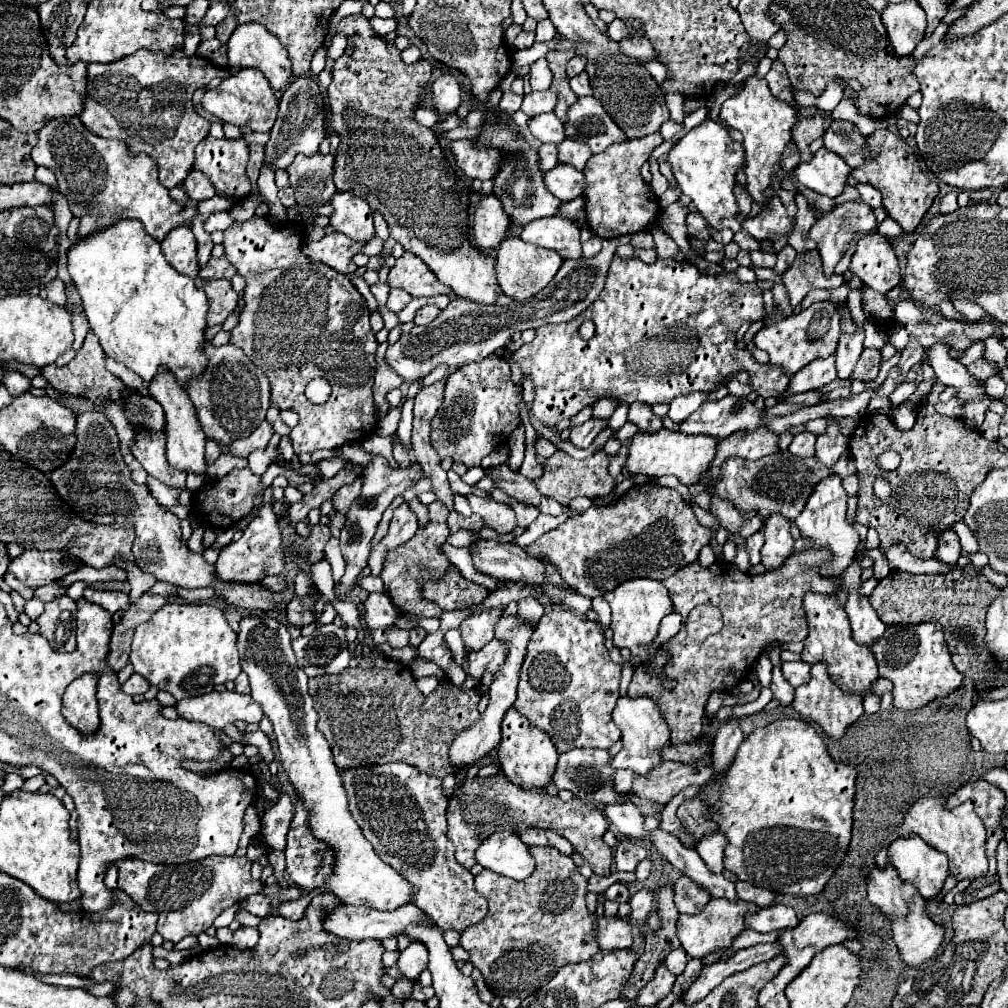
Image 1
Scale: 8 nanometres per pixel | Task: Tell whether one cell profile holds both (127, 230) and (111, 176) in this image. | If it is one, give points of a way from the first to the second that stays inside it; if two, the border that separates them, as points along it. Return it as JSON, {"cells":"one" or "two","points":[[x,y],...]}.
{"cells":"two","points":[[78,238],[89,238],[91,235],[104,231],[121,221],[134,219],[144,225],[145,231],[152,235],[155,241],[160,242]]}

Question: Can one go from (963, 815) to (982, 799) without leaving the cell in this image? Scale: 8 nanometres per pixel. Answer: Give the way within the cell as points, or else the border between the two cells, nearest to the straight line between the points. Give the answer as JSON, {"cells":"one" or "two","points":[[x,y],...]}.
{"cells":"two","points":[[947,798],[946,806],[949,809],[954,809],[966,802],[973,802],[974,810],[983,820],[986,829],[986,856],[988,864]]}

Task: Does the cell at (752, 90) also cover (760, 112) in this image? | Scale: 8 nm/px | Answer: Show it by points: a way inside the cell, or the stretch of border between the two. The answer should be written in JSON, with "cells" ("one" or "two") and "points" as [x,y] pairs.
{"cells":"one","points":[[753,102]]}

